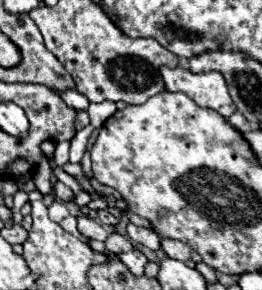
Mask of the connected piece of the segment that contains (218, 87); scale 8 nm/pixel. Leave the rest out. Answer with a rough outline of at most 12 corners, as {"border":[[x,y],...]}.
{"border":[[160,68],[168,92],[230,118],[236,104],[220,72]]}

